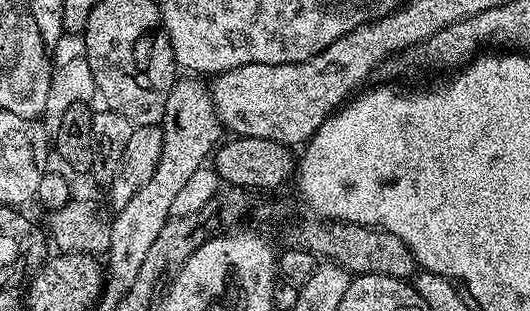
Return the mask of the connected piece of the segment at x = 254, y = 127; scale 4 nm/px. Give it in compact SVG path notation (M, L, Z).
M355 28L344 34L338 40L330 43L328 50L315 55L311 64L259 64L257 62L245 62L239 68L226 72L214 80L214 92L212 91L212 103L214 111L221 123L231 128L231 133L239 137L255 136L261 140L277 140L279 144L287 146L305 145L318 131L326 117L335 110L330 106L330 100L334 96L342 97L342 88L350 88L354 80L364 73L373 73L370 64L378 68L374 60L382 64L378 56L358 56L358 32Z

